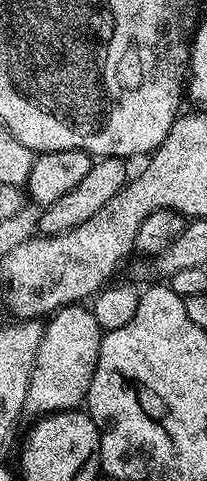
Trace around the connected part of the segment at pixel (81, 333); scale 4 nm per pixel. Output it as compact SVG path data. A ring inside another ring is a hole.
M69 304L52 313L44 325L36 365L32 368L26 390L24 412L27 415L39 418L53 412L71 412L87 401L90 382L98 366L101 335L98 322L94 322L91 307Z

